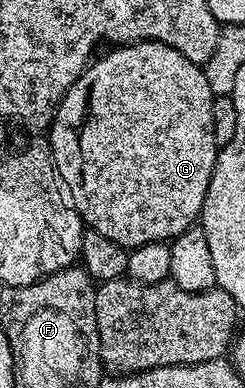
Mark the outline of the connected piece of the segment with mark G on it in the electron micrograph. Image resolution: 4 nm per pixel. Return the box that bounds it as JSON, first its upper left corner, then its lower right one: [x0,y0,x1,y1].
[47,40,219,250]

